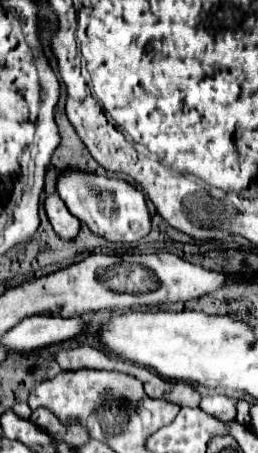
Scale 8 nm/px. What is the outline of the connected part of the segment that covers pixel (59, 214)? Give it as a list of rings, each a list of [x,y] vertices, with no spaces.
[[[57,193],[47,197],[47,201],[45,201],[45,211],[47,211],[47,217],[49,217],[55,233],[57,233],[61,239],[73,241],[73,239],[79,235],[81,221],[69,213],[69,209],[65,207],[65,203],[61,201],[61,197],[59,197]]]

